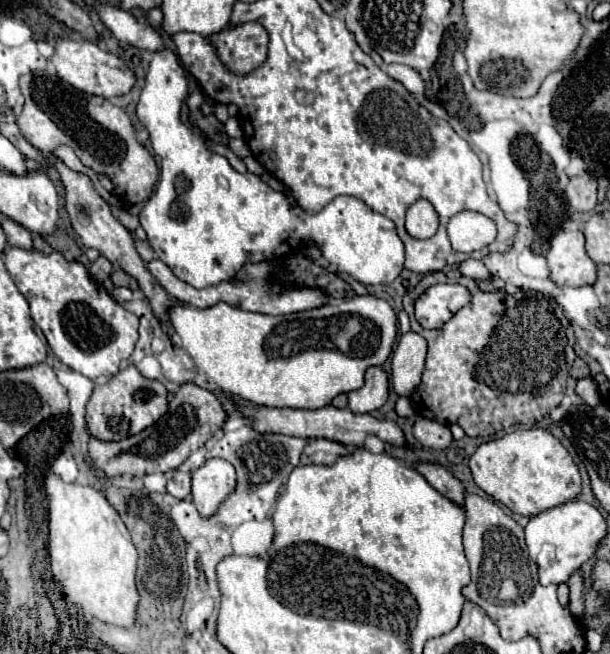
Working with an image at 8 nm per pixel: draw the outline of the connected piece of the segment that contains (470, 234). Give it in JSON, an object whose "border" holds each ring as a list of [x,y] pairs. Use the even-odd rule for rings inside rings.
{"border":[[[464,210],[451,218],[447,225],[447,233],[451,246],[457,252],[475,252],[485,246],[489,246],[497,232],[493,228],[493,222],[479,214]]]}

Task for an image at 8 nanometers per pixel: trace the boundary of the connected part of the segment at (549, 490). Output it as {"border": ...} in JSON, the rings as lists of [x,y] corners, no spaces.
{"border":[[[543,428],[515,430],[499,440],[481,444],[469,458],[475,484],[509,510],[535,516],[573,500],[581,492],[581,474],[569,452]]]}

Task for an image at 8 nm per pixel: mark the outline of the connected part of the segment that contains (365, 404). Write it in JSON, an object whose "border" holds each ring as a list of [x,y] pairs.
{"border":[[[373,366],[365,372],[363,388],[349,392],[349,410],[353,414],[373,412],[387,402],[387,392],[389,392],[387,374],[379,366]]]}

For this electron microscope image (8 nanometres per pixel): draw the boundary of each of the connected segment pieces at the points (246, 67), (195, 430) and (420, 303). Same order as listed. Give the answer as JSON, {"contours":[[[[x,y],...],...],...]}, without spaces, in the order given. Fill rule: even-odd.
{"contours":[[[[241,24],[237,28],[227,26],[219,34],[207,37],[217,48],[219,58],[235,74],[247,74],[261,66],[267,58],[269,36],[259,24]]],[[[195,384],[179,386],[175,398],[169,402],[169,412],[161,416],[153,426],[145,428],[141,434],[129,436],[121,442],[101,442],[89,438],[89,456],[93,464],[105,472],[107,478],[115,476],[145,476],[155,472],[177,470],[191,452],[201,448],[225,422],[225,410],[211,390],[199,388]]],[[[438,284],[415,302],[415,318],[423,328],[441,328],[469,302],[469,290],[459,284]]]]}

